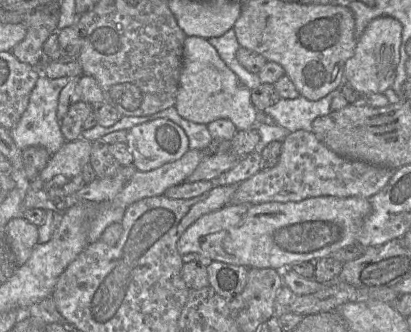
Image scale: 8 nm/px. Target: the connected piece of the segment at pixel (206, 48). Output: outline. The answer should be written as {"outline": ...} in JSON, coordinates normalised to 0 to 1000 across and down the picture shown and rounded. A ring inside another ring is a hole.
{"outline":[[[455,108],[448,123],[445,199],[423,325],[450,361],[499,373],[528,358],[557,358],[577,392],[625,386],[628,334],[611,307],[611,271],[594,259],[533,169],[528,151],[499,114]]]}

